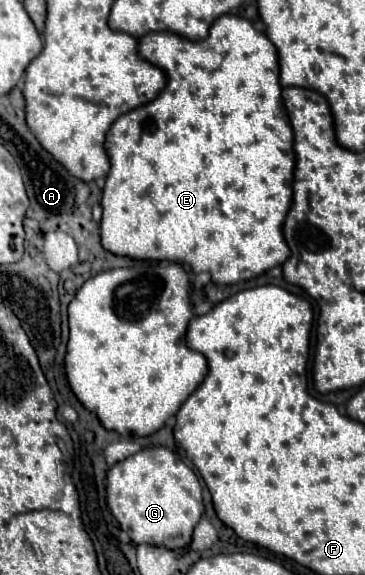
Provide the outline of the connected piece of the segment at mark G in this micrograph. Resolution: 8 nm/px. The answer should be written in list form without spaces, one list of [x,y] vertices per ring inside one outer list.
[[[164,446],[156,448],[144,448],[122,462],[116,462],[108,470],[108,506],[114,514],[114,518],[120,522],[122,530],[132,538],[134,544],[156,544],[156,546],[166,546],[172,550],[186,548],[192,540],[192,530],[202,518],[204,512],[204,502],[202,502],[202,486],[196,476],[196,472],[182,462],[172,450]]]

